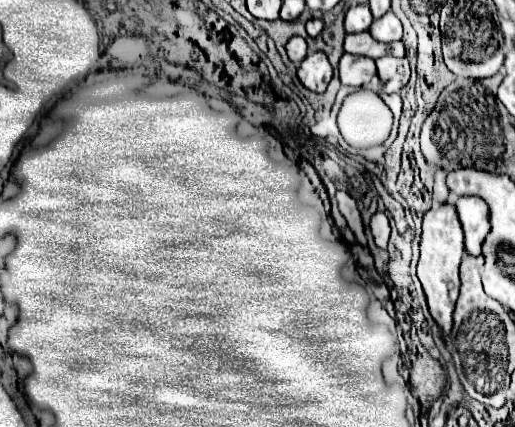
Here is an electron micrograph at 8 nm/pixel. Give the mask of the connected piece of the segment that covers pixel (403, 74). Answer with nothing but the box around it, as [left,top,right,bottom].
[376,57,410,93]

